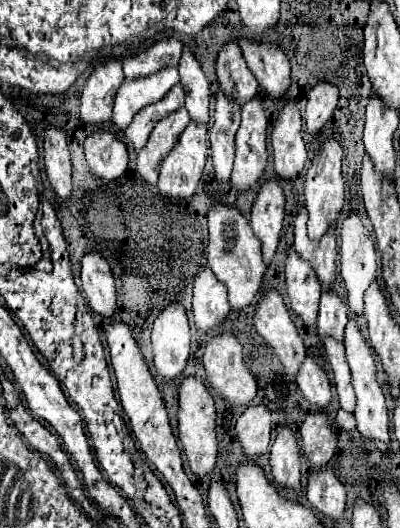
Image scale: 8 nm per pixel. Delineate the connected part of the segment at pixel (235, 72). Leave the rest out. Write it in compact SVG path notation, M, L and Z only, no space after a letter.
M227 41L227 45L221 47L217 55L217 77L221 89L233 101L239 101L239 105L253 99L259 87L255 75L247 69L237 41Z

